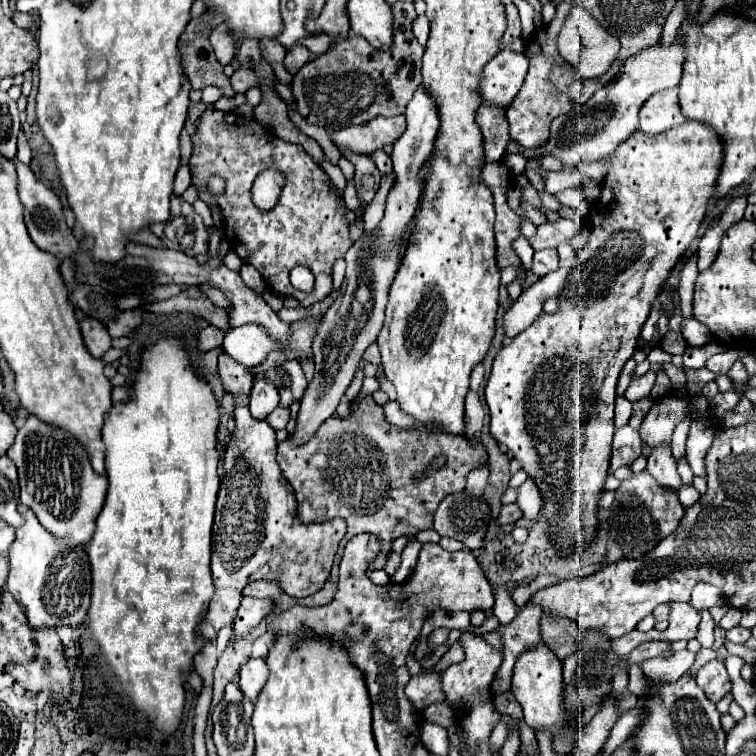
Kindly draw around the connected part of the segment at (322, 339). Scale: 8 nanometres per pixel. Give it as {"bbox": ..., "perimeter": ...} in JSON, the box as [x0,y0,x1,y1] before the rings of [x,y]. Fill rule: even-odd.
{"bbox":[292,86,440,446],"perimeter":[[[418,86],[414,98],[408,102],[406,118],[408,118],[408,128],[402,134],[402,138],[394,144],[394,150],[392,150],[396,186],[388,194],[386,214],[376,230],[372,230],[370,234],[362,234],[360,240],[346,252],[344,258],[348,268],[346,268],[342,292],[316,326],[316,336],[312,342],[316,374],[308,384],[304,398],[300,400],[298,426],[292,434],[296,446],[306,442],[316,432],[320,422],[324,422],[334,414],[336,406],[340,404],[340,398],[344,396],[346,388],[354,378],[354,372],[362,360],[364,350],[376,340],[382,328],[384,308],[388,302],[388,288],[398,270],[400,234],[404,226],[410,222],[410,218],[414,216],[418,198],[420,198],[418,168],[426,162],[428,154],[434,148],[434,140],[438,136],[438,122],[440,122],[438,106],[424,86]]]}

